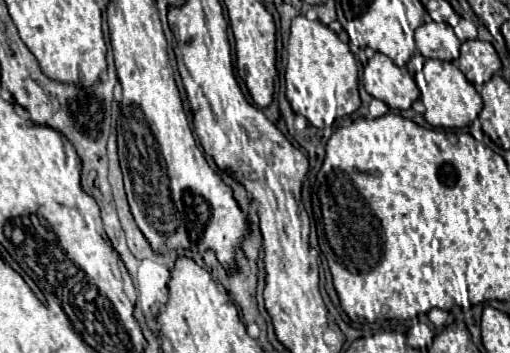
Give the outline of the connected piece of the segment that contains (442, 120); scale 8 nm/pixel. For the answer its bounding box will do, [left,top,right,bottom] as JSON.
[414,60,483,128]

